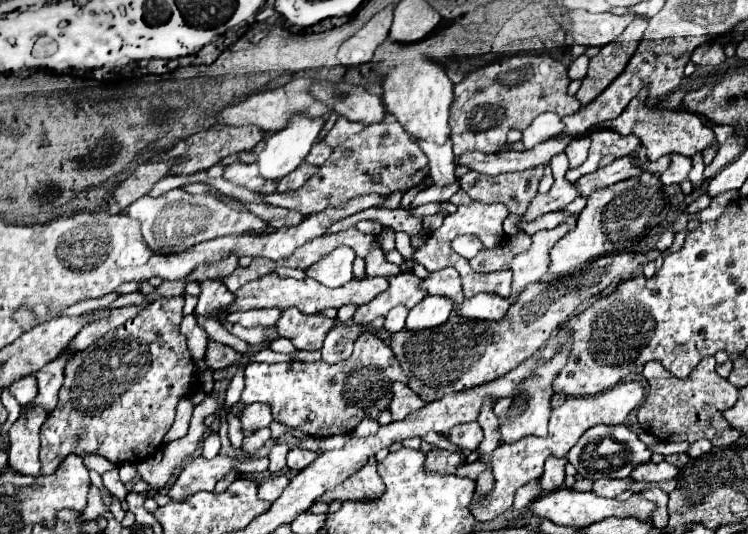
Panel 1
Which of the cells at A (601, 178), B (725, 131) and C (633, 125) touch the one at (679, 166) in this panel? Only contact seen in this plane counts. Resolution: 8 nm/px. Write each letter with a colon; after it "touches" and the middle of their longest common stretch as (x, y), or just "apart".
A: touches (668, 166)
B: apart
C: touches (682, 154)

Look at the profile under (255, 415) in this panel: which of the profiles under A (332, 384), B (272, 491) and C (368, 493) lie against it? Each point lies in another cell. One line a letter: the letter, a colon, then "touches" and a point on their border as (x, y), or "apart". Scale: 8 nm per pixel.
A: touches (261, 403)
B: apart
C: apart

